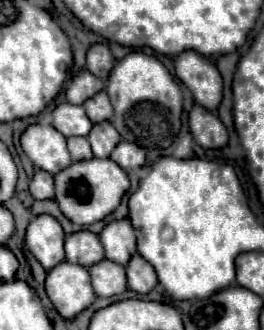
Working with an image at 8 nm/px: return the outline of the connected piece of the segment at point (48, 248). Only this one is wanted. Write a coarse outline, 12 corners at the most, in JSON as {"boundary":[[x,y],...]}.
{"boundary":[[52,215],[26,229],[26,247],[46,267],[64,261],[64,231]]}

